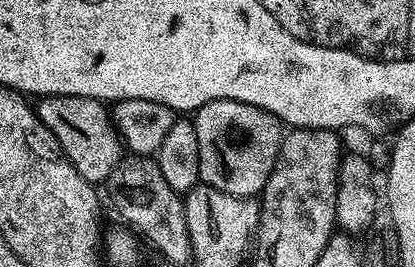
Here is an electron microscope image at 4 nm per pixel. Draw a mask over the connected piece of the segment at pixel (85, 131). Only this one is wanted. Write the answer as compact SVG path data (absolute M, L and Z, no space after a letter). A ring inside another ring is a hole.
M42 96L36 101L37 116L58 140L63 154L70 160L71 166L82 178L94 186L108 180L111 170L123 158L123 145L113 124L110 109L100 100L88 100L86 96Z

